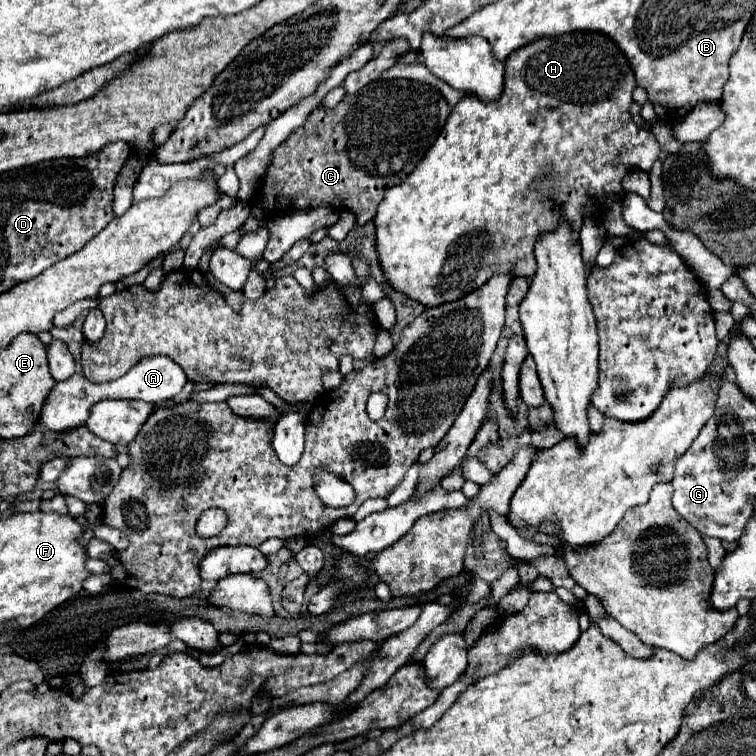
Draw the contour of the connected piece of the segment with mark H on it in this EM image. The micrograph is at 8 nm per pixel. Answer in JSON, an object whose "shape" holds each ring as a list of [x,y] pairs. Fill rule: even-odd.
{"shape":[[[570,32],[566,36],[558,36],[550,40],[534,40],[534,44],[526,44],[526,48],[518,48],[514,56],[508,56],[504,66],[506,66],[506,76],[504,76],[502,96],[494,102],[484,102],[476,94],[464,96],[452,108],[450,120],[446,120],[446,128],[442,128],[430,152],[426,152],[422,162],[418,162],[418,168],[402,184],[390,188],[390,192],[386,192],[382,204],[378,206],[378,214],[374,222],[376,222],[376,244],[378,244],[378,256],[380,256],[382,270],[388,282],[396,290],[406,292],[410,298],[422,302],[424,306],[440,306],[440,304],[464,298],[470,292],[478,290],[482,284],[486,284],[496,274],[512,274],[514,278],[526,276],[528,282],[532,284],[534,274],[536,274],[534,246],[536,246],[536,240],[540,240],[540,234],[556,230],[558,224],[566,220],[572,232],[578,236],[586,218],[600,220],[608,214],[608,210],[614,204],[622,202],[622,198],[626,196],[626,190],[622,188],[622,178],[634,170],[650,172],[652,164],[658,160],[658,154],[662,150],[652,132],[644,132],[632,122],[632,114],[630,114],[630,106],[634,104],[632,92],[638,84],[618,44],[610,40],[608,36],[604,36],[602,32],[598,34],[596,32],[574,32],[574,34]],[[538,182],[546,184],[546,190],[548,190],[546,196],[528,198],[526,190],[532,190],[534,186],[538,186]]]}

